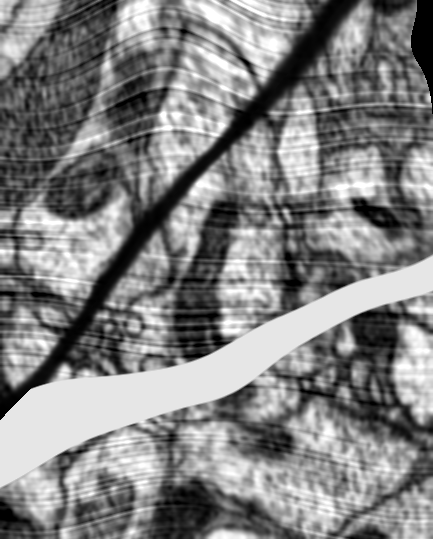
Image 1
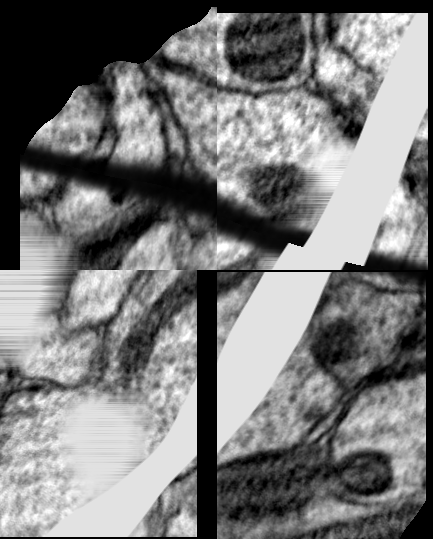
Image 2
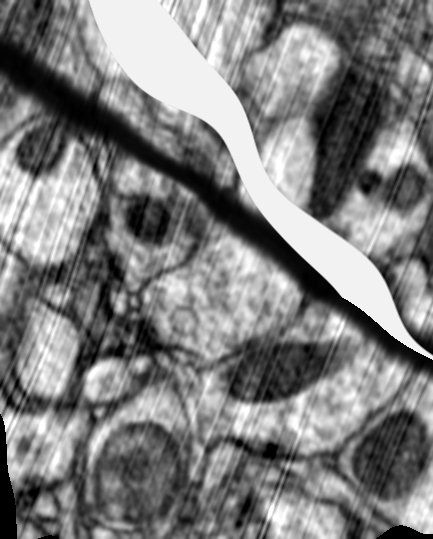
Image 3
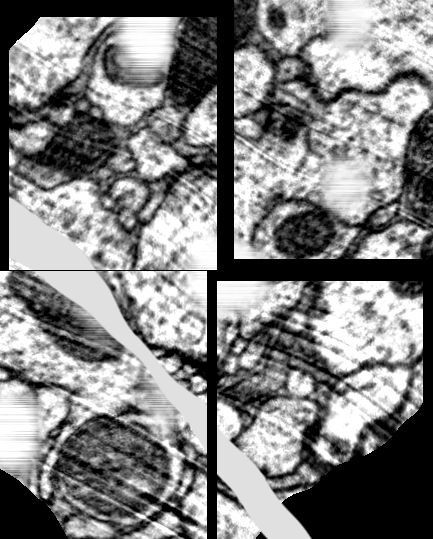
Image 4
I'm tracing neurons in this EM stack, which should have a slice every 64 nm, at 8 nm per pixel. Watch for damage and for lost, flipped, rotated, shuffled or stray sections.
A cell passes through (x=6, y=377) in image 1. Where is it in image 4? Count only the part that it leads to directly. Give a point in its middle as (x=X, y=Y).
(x=274, y=442)

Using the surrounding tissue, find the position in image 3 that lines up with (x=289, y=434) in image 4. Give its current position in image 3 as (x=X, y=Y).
(x=42, y=345)

